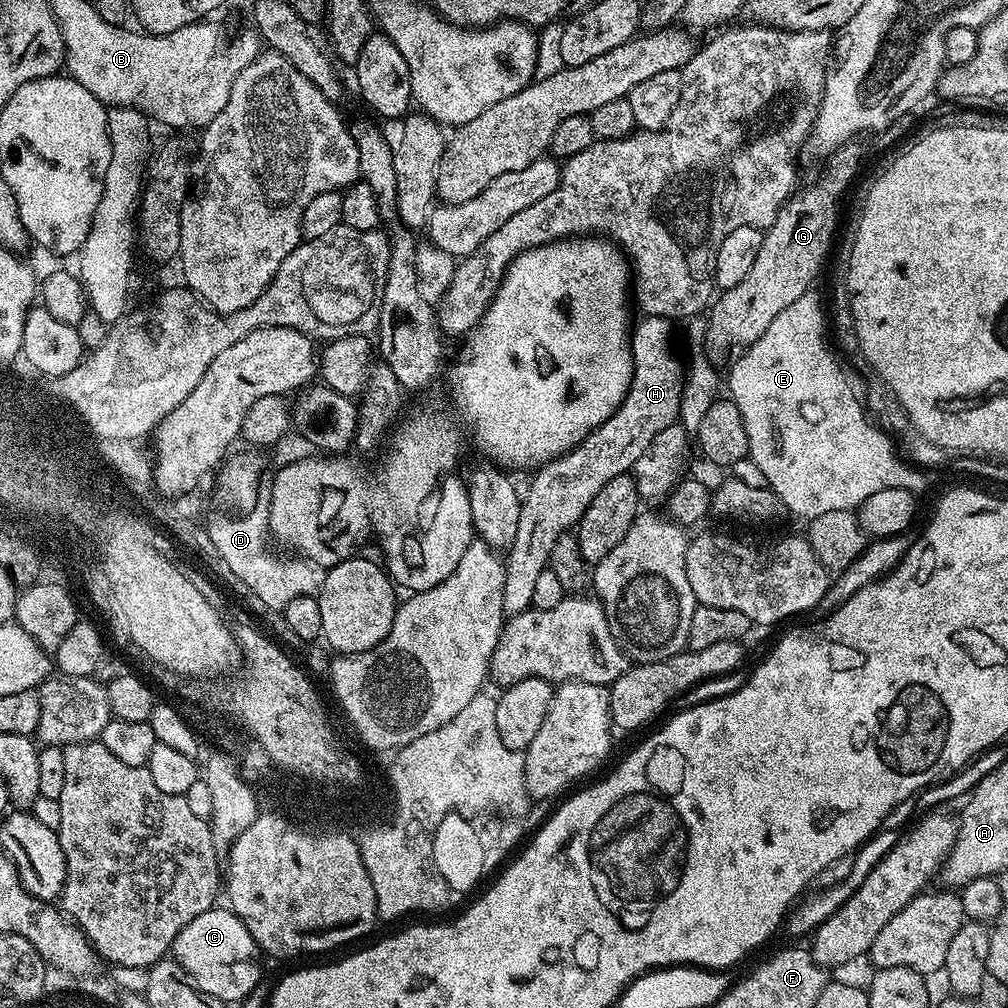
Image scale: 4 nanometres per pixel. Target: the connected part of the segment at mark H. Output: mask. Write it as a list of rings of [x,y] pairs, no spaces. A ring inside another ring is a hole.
[[[644,316],[635,321],[630,332],[632,346],[632,381],[624,401],[606,422],[602,422],[590,435],[575,444],[568,452],[555,456],[546,464],[535,469],[536,477],[526,491],[530,498],[538,498],[550,490],[550,478],[560,478],[560,468],[588,468],[588,501],[594,502],[594,494],[610,482],[610,478],[631,473],[634,462],[642,455],[642,450],[650,446],[658,430],[677,423],[680,402],[684,389],[685,369],[676,361],[672,344],[668,341],[669,321],[662,316]]]

